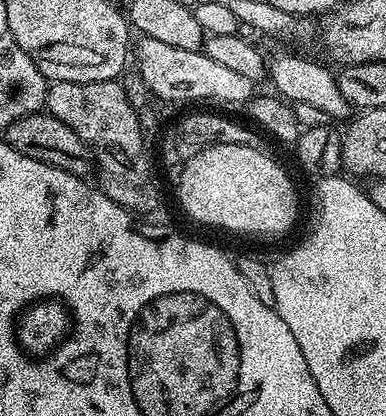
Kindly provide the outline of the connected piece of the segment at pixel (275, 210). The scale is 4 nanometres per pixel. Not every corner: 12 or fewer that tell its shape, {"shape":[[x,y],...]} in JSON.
{"shape":[[264,150],[184,160],[177,199],[197,223],[281,235],[297,191]]}

